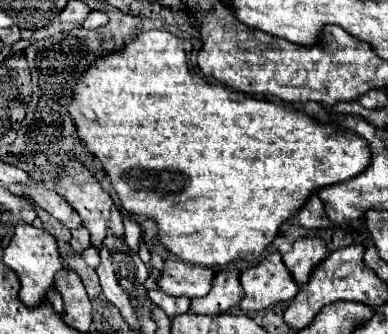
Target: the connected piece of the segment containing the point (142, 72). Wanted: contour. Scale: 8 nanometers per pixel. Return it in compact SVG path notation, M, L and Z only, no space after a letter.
M168 31L140 33L136 39L132 39L124 47L124 51L116 51L112 55L106 55L102 61L96 61L80 77L78 85L74 87L74 101L70 103L68 109L76 123L80 139L86 143L88 151L94 153L102 161L102 167L108 173L110 183L116 189L126 213L144 215L144 217L154 219L160 227L160 243L168 251L178 255L182 261L202 265L202 267L212 267L212 269L228 269L238 263L256 263L256 257L262 257L264 251L274 241L274 237L280 233L282 223L286 223L298 209L302 209L304 203L308 201L308 197L312 197L322 187L342 183L342 181L348 181L348 179L364 173L372 161L368 143L352 131L320 123L314 117L306 115L304 111L300 111L292 105L276 105L272 101L248 97L234 89L216 87L216 85L206 83L202 77L192 73L190 63L186 59L184 41L174 37Z

